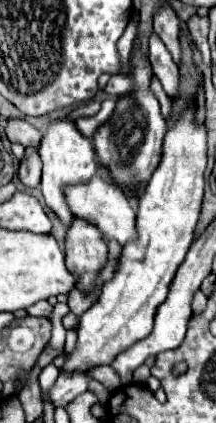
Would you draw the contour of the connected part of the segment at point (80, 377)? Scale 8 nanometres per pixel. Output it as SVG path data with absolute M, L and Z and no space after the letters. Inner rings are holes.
M61 371L59 379L55 381L55 387L51 389L51 401L55 407L65 407L69 401L73 401L77 395L85 393L89 387L89 373L83 371Z

